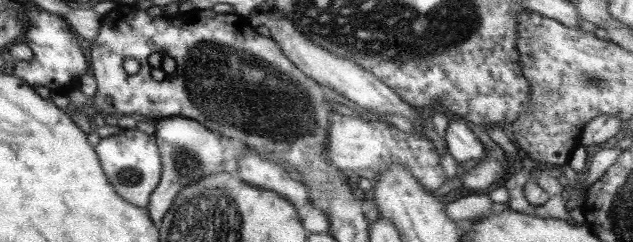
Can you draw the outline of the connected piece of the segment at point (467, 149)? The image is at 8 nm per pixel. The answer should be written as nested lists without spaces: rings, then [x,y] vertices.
[[[450,117],[445,129],[446,152],[461,167],[485,160],[483,145],[463,121]]]

